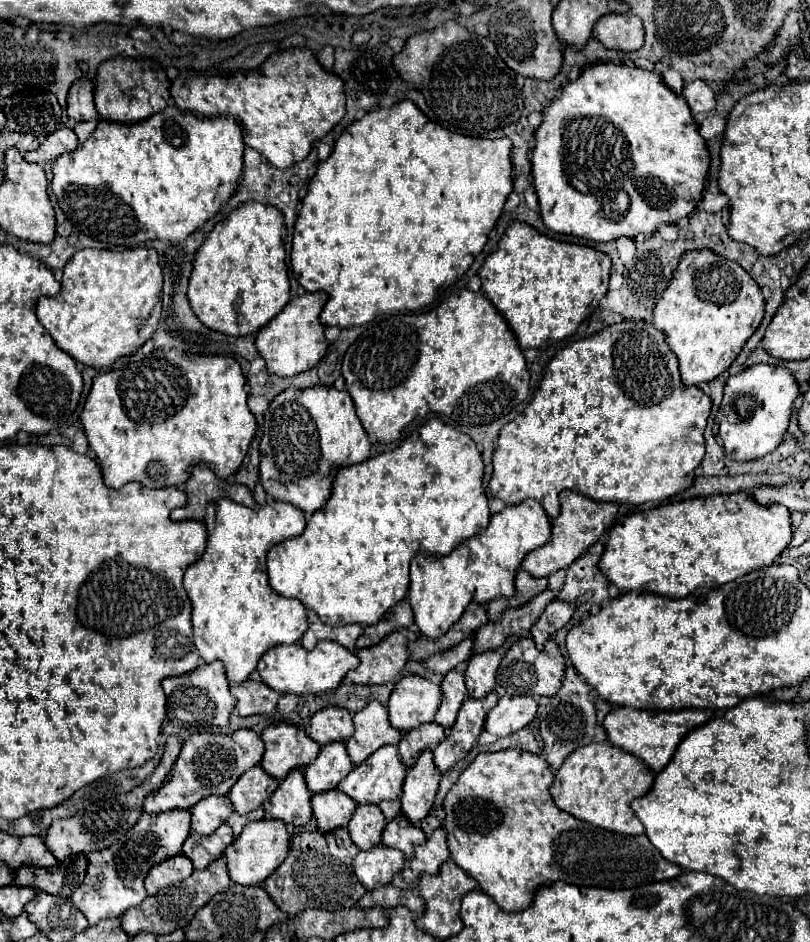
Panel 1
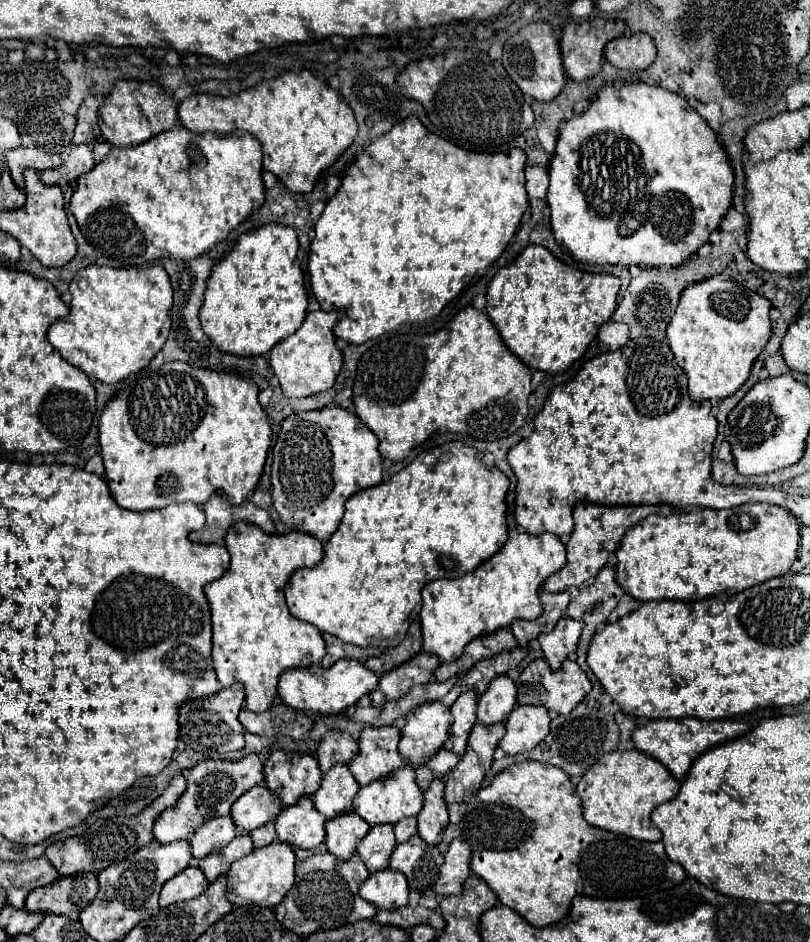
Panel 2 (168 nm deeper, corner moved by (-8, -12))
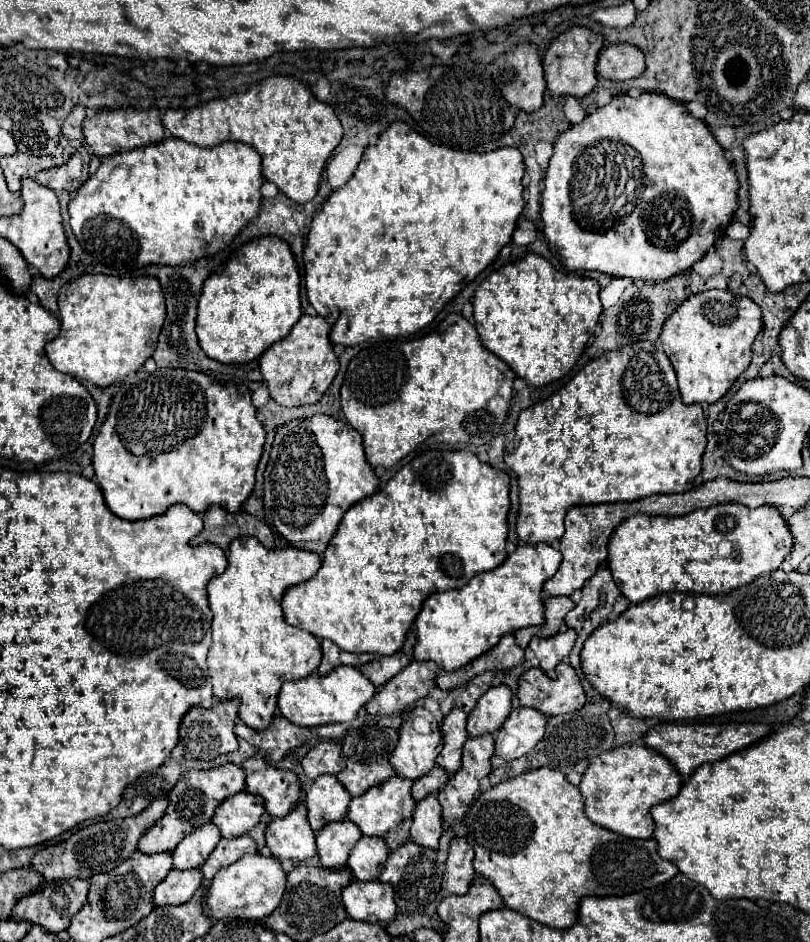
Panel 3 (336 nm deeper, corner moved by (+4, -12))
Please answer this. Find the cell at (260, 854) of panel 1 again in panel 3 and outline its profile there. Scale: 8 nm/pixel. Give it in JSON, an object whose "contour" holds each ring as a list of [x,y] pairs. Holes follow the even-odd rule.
{"contour":[[[247,854],[227,868],[221,868],[205,894],[205,914],[209,918],[241,918],[261,920],[271,914],[285,892],[285,872],[277,858],[265,858],[263,854]]]}

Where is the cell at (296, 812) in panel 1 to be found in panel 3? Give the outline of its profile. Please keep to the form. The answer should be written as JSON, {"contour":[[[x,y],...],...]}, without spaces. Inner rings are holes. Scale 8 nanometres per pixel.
{"contour":[[[299,804],[283,818],[273,818],[265,832],[267,848],[277,860],[303,862],[317,854],[315,832],[309,826],[305,804]]]}

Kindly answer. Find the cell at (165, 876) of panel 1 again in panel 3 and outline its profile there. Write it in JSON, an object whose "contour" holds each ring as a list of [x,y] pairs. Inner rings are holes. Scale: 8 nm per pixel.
{"contour":[[[199,868],[195,870],[171,870],[167,878],[157,884],[153,892],[153,904],[155,906],[177,906],[195,894],[203,884],[203,874]]]}

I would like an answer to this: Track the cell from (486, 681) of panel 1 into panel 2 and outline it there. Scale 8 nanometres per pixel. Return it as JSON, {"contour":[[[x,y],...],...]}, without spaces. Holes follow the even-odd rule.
{"contour":[[[497,676],[491,680],[491,688],[479,696],[477,720],[481,724],[503,722],[515,706],[517,688],[509,676]]]}

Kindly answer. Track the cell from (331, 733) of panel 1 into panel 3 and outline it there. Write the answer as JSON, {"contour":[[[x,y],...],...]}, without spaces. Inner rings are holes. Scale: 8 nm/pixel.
{"contour":[[[323,740],[317,746],[313,746],[305,758],[301,760],[301,766],[305,774],[315,780],[321,774],[333,774],[337,776],[343,770],[343,756],[341,756],[341,744],[335,740]]]}

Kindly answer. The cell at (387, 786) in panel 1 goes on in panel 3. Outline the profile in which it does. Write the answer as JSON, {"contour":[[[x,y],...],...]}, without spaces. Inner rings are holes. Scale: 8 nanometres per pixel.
{"contour":[[[393,776],[391,780],[369,788],[363,796],[357,796],[351,800],[347,820],[357,824],[359,830],[363,832],[363,836],[385,836],[393,826],[397,826],[405,818],[411,818],[411,814],[415,810],[415,800],[411,796],[411,784],[413,782],[407,778]]]}

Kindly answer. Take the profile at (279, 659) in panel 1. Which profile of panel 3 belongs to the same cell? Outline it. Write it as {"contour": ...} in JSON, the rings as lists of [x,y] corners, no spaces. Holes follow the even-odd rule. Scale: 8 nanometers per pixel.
{"contour":[[[337,666],[327,676],[307,676],[283,684],[279,694],[279,712],[297,726],[323,726],[337,722],[351,722],[357,712],[373,698],[375,686],[353,666]]]}

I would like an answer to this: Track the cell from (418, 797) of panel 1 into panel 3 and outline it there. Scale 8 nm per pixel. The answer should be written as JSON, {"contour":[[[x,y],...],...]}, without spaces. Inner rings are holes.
{"contour":[[[437,796],[423,798],[413,812],[411,840],[423,848],[437,850],[441,838],[441,804]]]}

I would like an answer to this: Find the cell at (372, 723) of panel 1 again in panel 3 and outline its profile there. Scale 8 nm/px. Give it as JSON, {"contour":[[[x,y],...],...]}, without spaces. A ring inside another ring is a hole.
{"contour":[[[363,724],[359,728],[349,728],[343,740],[343,756],[345,756],[345,770],[339,772],[339,782],[351,796],[361,796],[367,792],[367,788],[373,788],[375,784],[381,784],[383,780],[389,780],[395,770],[389,764],[389,756],[397,744],[397,730],[393,728],[379,728],[375,724]]]}

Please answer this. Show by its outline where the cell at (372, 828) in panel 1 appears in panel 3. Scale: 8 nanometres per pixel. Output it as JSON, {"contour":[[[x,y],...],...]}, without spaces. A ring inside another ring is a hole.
{"contour":[[[363,836],[349,856],[349,870],[355,880],[377,880],[387,862],[389,848],[383,838]]]}

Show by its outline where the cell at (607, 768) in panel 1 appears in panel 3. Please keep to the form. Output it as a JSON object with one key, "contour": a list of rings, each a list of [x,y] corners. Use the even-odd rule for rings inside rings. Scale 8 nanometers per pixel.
{"contour":[[[625,744],[595,758],[585,770],[579,790],[585,798],[585,812],[595,824],[627,838],[651,838],[655,830],[651,806],[675,798],[681,784],[681,774],[665,756],[645,744]]]}

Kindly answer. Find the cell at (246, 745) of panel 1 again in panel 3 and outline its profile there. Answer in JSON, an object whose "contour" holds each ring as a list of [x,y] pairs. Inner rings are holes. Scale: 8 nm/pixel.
{"contour":[[[223,764],[211,770],[189,770],[177,782],[177,786],[169,794],[169,806],[165,816],[155,822],[155,826],[139,840],[139,852],[143,854],[157,854],[157,852],[173,852],[177,844],[191,834],[195,828],[209,824],[215,808],[229,796],[237,794],[245,786],[245,772],[241,766]]]}

